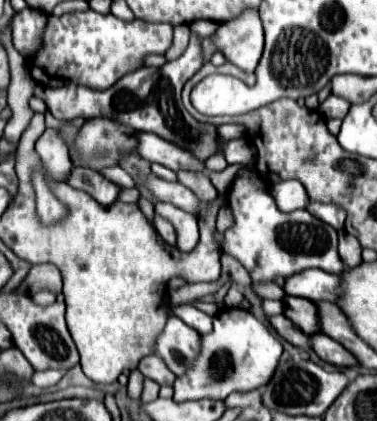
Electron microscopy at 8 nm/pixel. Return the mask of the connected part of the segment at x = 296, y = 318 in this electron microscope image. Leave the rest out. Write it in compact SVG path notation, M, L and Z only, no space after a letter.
M286 297L284 305L286 305L284 315L292 319L292 323L296 323L296 327L300 327L306 335L312 337L320 333L320 315L312 301L300 297Z

